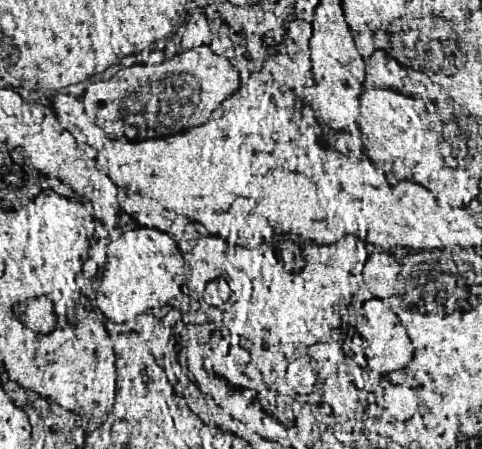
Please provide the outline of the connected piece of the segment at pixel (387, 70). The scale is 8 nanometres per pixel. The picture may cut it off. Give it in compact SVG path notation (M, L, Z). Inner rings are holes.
M374 50L374 54L370 56L370 76L378 86L384 88L402 88L406 84L406 72L404 68L392 60L390 56L386 56L380 50Z

